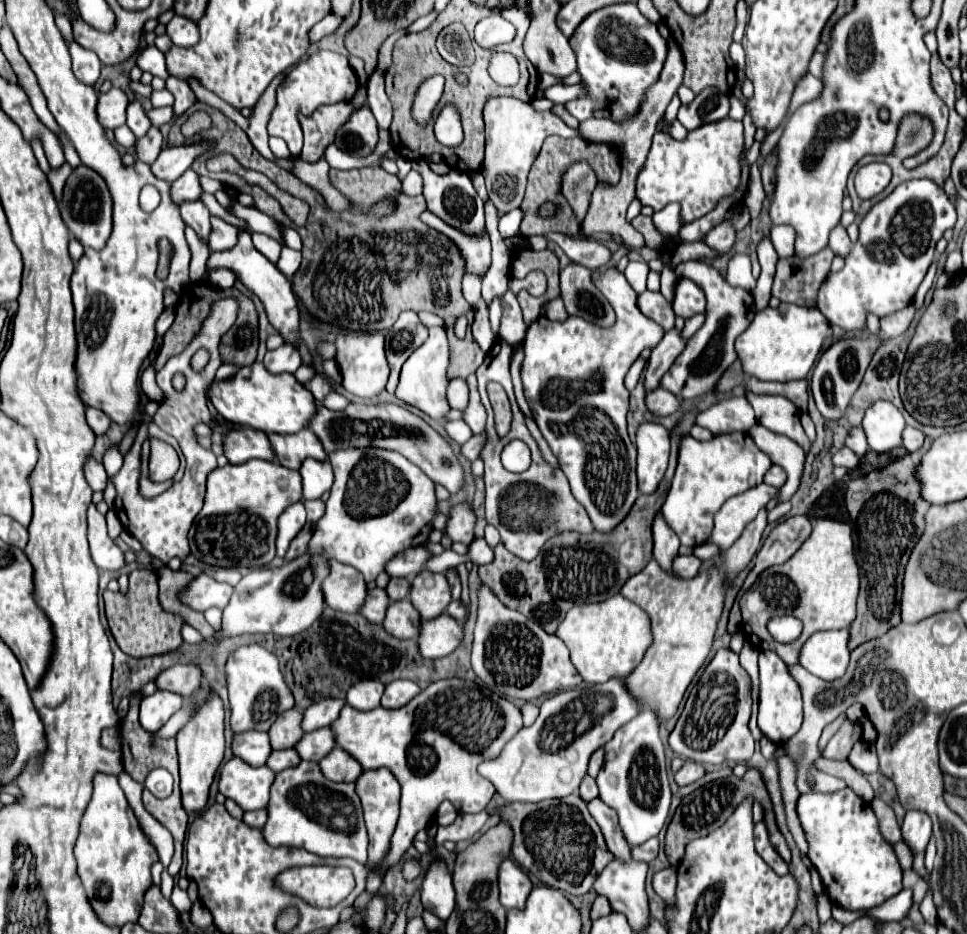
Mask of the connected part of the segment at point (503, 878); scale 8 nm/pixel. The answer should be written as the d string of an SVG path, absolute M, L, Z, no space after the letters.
M505 859L499 867L499 891L501 905L509 909L525 909L525 901L533 891L529 873L523 871L515 861Z

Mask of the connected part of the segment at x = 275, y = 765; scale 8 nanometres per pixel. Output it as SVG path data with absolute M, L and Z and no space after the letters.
M283 749L283 751L273 751L269 761L267 761L267 767L271 767L275 773L283 771L283 769L289 769L293 765L299 765L301 763L301 757L297 757L297 751L295 749Z

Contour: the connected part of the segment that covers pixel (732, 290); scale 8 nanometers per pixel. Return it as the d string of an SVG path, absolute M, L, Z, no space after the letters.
M703 261L679 263L675 269L675 275L677 279L680 279L682 275L689 277L703 289L705 299L707 299L707 311L705 311L703 327L687 341L687 347L683 349L683 353L675 359L673 367L665 373L661 387L665 387L667 391L675 393L681 399L705 397L715 391L725 369L729 369L729 365L733 365L733 361L737 359L735 339L751 323L751 319L749 319L751 309L747 305L747 297L751 297L751 293L747 289L729 285L727 279L715 267L711 267Z

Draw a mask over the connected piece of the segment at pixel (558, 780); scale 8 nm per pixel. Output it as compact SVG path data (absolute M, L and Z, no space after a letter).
M611 677L609 681L601 685L585 685L585 687L561 691L545 699L541 705L541 713L537 721L533 723L533 727L523 727L509 741L509 745L503 749L503 753L497 759L483 761L479 765L479 773L497 787L497 793L507 803L513 803L513 801L537 803L543 799L561 799L561 797L567 797L569 793L577 793L583 777L587 775L587 765L589 765L591 755L599 747L603 747L613 737L613 733L621 725L625 725L625 721L631 721L633 717L637 717L643 711L643 707L645 705L637 701L633 693L629 693L629 687L625 687L623 677L617 677L617 679Z

